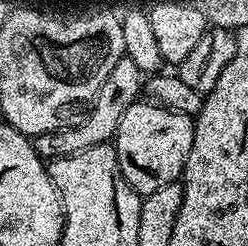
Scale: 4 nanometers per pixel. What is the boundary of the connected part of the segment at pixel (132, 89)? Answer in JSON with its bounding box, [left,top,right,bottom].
[32,56,143,159]

